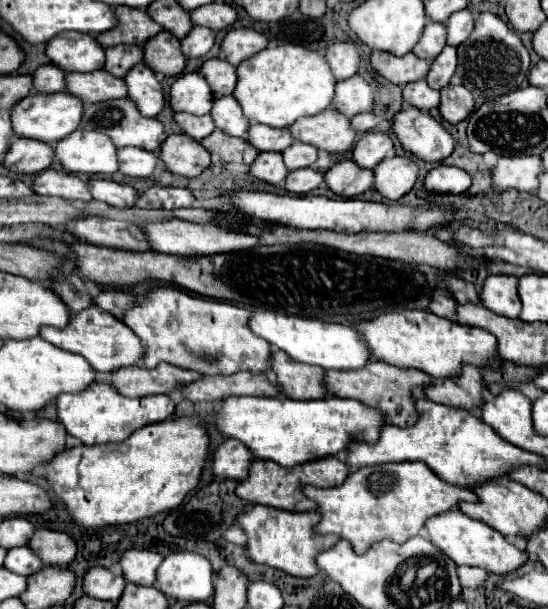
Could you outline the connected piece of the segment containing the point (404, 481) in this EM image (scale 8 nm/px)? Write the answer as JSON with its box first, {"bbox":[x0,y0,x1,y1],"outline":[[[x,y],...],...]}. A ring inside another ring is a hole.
{"bbox":[304,462,480,554],"outline":[[[396,462],[378,464],[350,472],[342,486],[334,488],[304,488],[304,494],[320,504],[322,520],[316,526],[318,534],[338,534],[352,542],[356,554],[364,554],[372,544],[380,540],[406,542],[420,534],[426,520],[456,508],[460,502],[480,502],[480,498],[468,488],[456,488],[438,478],[424,462]]]}

